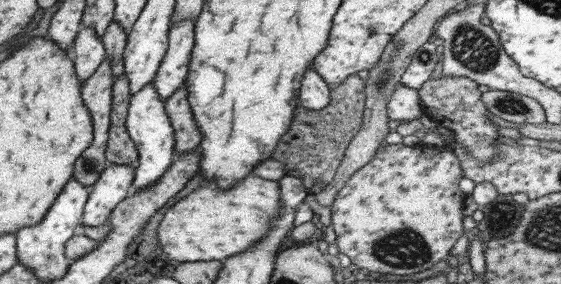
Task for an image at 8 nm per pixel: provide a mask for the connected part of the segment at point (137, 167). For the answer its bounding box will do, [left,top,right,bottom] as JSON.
[125,82,175,194]

